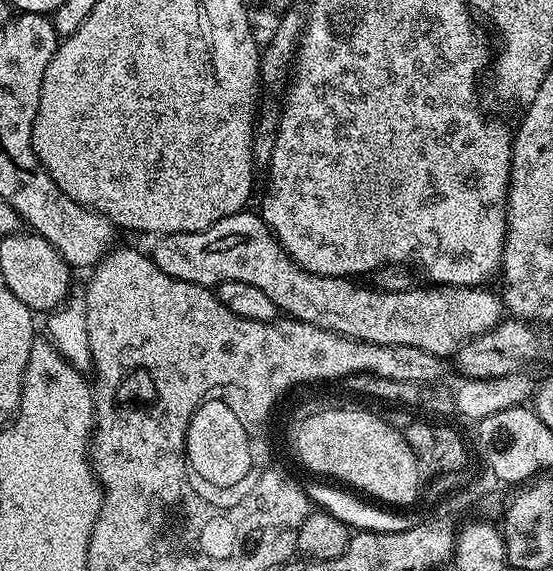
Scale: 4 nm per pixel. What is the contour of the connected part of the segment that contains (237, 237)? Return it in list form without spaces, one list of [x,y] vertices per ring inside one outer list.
[[[240,212],[238,214],[231,214],[228,218],[222,218],[217,224],[213,224],[208,230],[201,232],[189,232],[188,234],[165,234],[158,239],[159,242],[152,250],[149,250],[149,256],[157,264],[157,268],[161,268],[161,272],[165,272],[165,276],[173,276],[177,280],[185,280],[189,284],[197,284],[198,286],[206,286],[208,288],[218,288],[225,280],[241,280],[245,284],[253,284],[253,288],[261,288],[261,292],[265,292],[265,296],[269,296],[269,300],[273,300],[273,304],[277,307],[286,317],[296,318],[305,324],[313,324],[317,328],[325,328],[331,330],[335,334],[340,334],[346,338],[356,338],[358,342],[368,342],[369,344],[409,344],[409,348],[421,348],[430,354],[436,354],[438,358],[446,359],[448,356],[454,355],[460,348],[462,348],[470,338],[481,336],[485,332],[489,332],[499,322],[504,321],[505,307],[501,301],[500,295],[491,291],[491,288],[484,288],[482,286],[439,286],[438,288],[431,288],[435,290],[418,290],[412,288],[407,291],[389,292],[378,291],[370,288],[368,285],[358,286],[358,281],[352,280],[350,277],[346,278],[330,278],[324,274],[311,274],[305,268],[297,265],[289,255],[281,248],[281,244],[275,239],[274,234],[268,226],[263,223],[262,217],[258,213],[247,214],[248,212]]]

